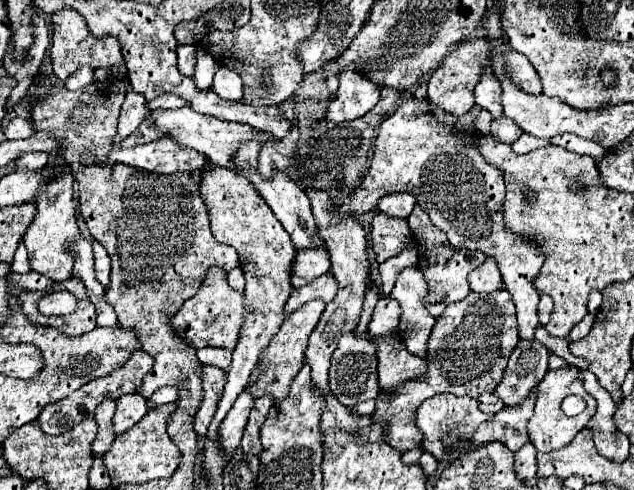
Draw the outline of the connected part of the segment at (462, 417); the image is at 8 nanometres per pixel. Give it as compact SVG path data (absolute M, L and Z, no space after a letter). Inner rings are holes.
M443 393L443 395L435 395L427 401L423 401L423 405L419 405L417 409L417 427L423 431L425 435L425 441L423 441L423 447L437 459L437 461L443 461L445 459L445 453L447 449L451 447L457 447L457 451L453 451L449 455L449 459L457 457L459 453L465 453L469 451L473 445L469 443L469 435L475 433L475 429L487 421L491 415L479 411L477 407L477 399L471 399L471 397L457 397L457 395L451 395L451 393Z

